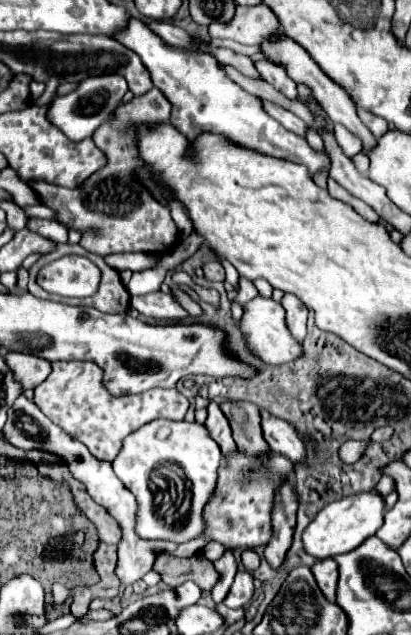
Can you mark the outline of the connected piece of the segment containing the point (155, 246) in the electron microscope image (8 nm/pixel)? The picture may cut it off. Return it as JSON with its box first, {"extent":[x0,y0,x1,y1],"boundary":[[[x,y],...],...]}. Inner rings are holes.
{"extent":[29,88,179,314],"boundary":[[[153,88],[147,94],[133,98],[127,104],[121,104],[119,110],[115,110],[115,116],[111,120],[107,120],[95,132],[93,142],[107,156],[107,164],[105,164],[105,168],[91,174],[79,188],[71,190],[71,188],[55,186],[55,184],[49,184],[49,182],[29,182],[29,186],[37,192],[41,204],[55,212],[57,222],[61,222],[67,228],[73,228],[73,222],[75,222],[75,230],[81,232],[79,244],[83,244],[83,248],[79,244],[75,244],[75,246],[57,244],[53,252],[43,254],[29,268],[29,292],[33,296],[45,298],[45,300],[57,300],[57,302],[63,302],[63,304],[93,306],[93,308],[107,312],[107,314],[123,314],[129,308],[129,292],[121,284],[119,272],[115,268],[107,266],[101,256],[109,256],[109,254],[117,254],[117,252],[167,254],[169,250],[175,248],[175,244],[179,240],[179,230],[177,230],[177,226],[175,226],[175,222],[169,214],[167,204],[159,202],[153,196],[153,192],[137,176],[139,170],[149,170],[149,166],[139,158],[137,130],[169,122],[169,112],[171,112],[171,104],[165,100],[165,96],[159,90]],[[65,254],[81,254],[81,256],[93,260],[93,264],[101,270],[101,284],[99,284],[97,294],[93,294],[89,298],[65,298],[65,296],[49,294],[37,284],[37,272],[45,264],[49,264],[49,262],[53,262],[53,260],[57,260]]]}

